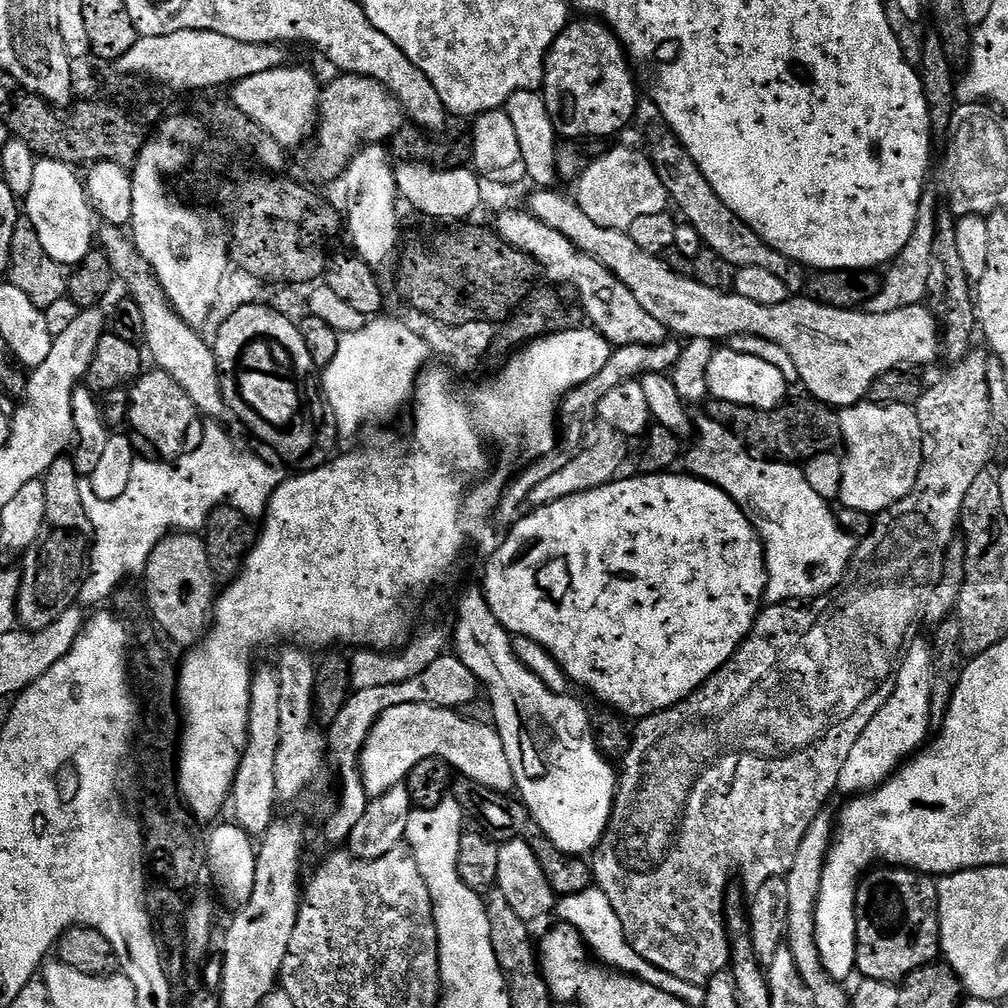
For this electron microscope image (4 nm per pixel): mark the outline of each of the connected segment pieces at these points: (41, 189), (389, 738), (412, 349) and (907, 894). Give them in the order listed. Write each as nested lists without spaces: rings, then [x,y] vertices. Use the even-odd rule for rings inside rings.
[[[37,159],[34,166],[34,186],[30,188],[30,194],[23,197],[22,212],[29,222],[34,226],[46,254],[54,258],[58,263],[65,266],[75,266],[86,258],[86,254],[93,251],[94,237],[98,232],[98,220],[94,215],[92,201],[89,200],[86,191],[86,184],[83,179],[76,177],[76,172],[68,164],[60,160]]]
[[[433,704],[394,706],[383,712],[370,730],[358,761],[360,780],[369,797],[381,796],[386,794],[386,790],[405,783],[418,762],[435,756],[445,760],[465,780],[473,780],[495,792],[511,793],[516,787],[514,770],[510,766],[510,758],[506,758],[506,746],[502,746],[502,738],[496,733],[495,727],[491,723],[479,724],[460,715],[464,714],[451,708],[435,708]]]
[[[372,318],[356,332],[343,333],[334,362],[322,372],[324,398],[337,421],[354,431],[388,420],[413,399],[424,363],[430,359],[426,342],[397,318]]]
[[[876,866],[856,890],[856,972],[865,980],[902,982],[914,970],[937,963],[940,951],[940,903],[933,877],[899,866]]]

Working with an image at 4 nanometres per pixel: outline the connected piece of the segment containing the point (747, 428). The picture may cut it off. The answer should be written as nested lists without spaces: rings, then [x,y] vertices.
[[[712,398],[707,401],[707,415],[717,420],[722,427],[729,428],[753,453],[761,457],[803,462],[820,452],[833,451],[842,440],[837,413],[819,400],[803,399],[793,404],[785,402],[779,408],[751,408],[745,404]]]

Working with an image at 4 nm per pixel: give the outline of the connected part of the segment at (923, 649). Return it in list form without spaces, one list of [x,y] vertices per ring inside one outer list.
[[[913,639],[908,645],[907,653],[901,663],[900,672],[896,675],[896,688],[890,698],[870,718],[870,726],[862,730],[862,738],[854,742],[850,758],[840,775],[841,793],[863,794],[880,787],[901,764],[913,754],[921,751],[929,739],[928,727],[932,724],[932,649],[927,639]]]

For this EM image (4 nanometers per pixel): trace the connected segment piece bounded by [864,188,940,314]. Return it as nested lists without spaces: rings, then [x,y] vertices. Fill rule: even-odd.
[[[932,188],[925,189],[922,198],[919,200],[918,218],[915,219],[914,233],[910,234],[906,246],[885,271],[887,274],[881,279],[879,291],[864,305],[866,312],[893,313],[894,310],[908,308],[910,305],[923,303],[927,299],[930,262],[932,261],[934,234],[936,233],[936,214],[939,206]]]

